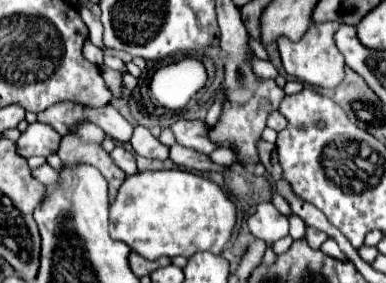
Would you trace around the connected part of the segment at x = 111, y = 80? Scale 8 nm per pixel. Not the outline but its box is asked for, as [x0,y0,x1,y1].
[100,65,122,95]

